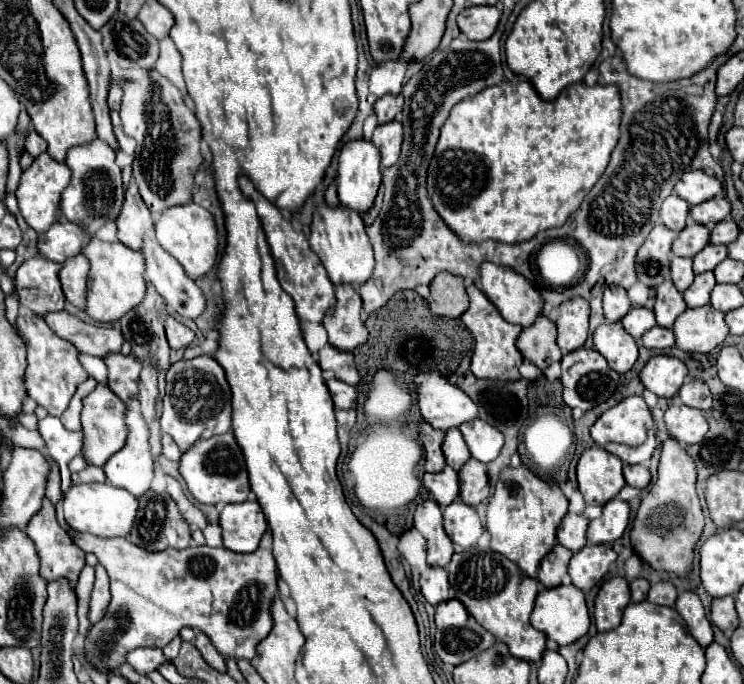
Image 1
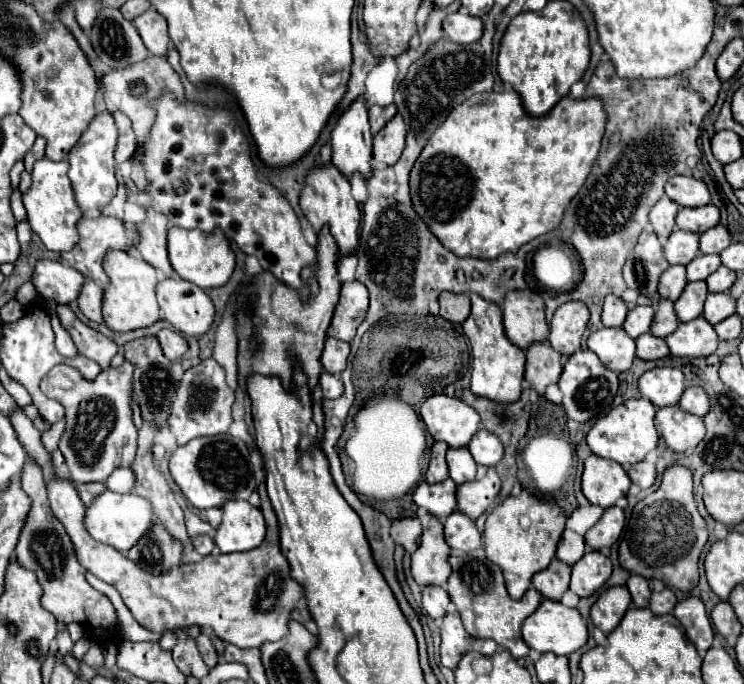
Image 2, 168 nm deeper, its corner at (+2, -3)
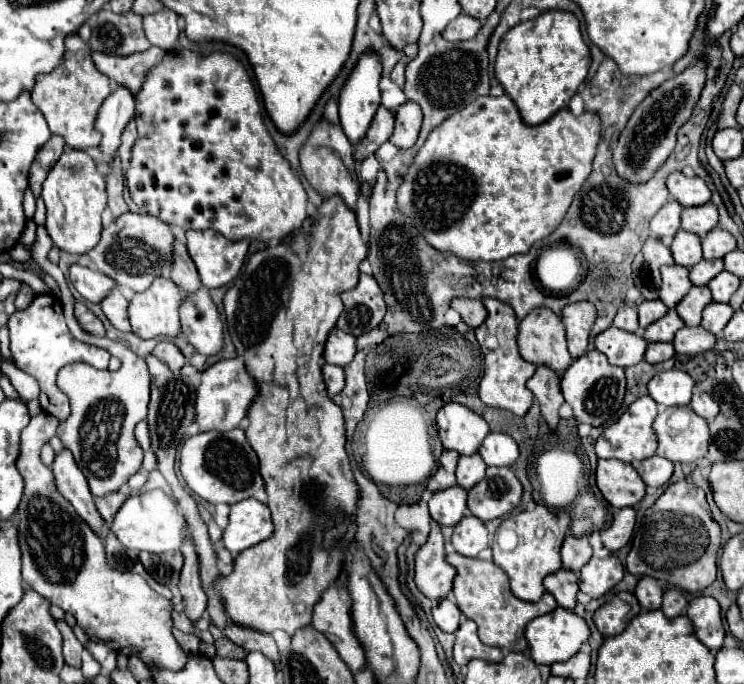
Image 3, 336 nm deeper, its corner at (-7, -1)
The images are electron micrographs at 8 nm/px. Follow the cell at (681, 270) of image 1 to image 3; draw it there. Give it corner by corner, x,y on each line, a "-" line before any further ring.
669,265
669,267
661,267
661,277
663,277
663,285
661,285
661,301
667,307
677,307
677,303
687,295
687,291
693,287
693,283
689,281
689,269
681,267
681,265

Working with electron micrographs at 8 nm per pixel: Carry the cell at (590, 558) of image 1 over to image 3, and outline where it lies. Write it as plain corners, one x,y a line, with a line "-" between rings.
615,555
605,559
589,559
579,573
579,589
593,599
603,597
623,579
623,565

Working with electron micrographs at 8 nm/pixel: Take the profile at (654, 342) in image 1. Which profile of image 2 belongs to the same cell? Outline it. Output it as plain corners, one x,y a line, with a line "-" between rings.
644,333
636,339
636,357
644,359
644,361
656,361
670,355
668,345
664,343
664,339
654,337
650,333

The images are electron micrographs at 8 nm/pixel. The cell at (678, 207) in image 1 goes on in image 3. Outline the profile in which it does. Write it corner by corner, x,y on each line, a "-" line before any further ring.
677,201
665,203
651,219
651,233
659,239
671,239
681,229
681,211
683,207

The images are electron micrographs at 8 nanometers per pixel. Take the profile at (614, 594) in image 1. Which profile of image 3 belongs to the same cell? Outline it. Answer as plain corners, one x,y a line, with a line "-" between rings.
621,591
595,611
593,621
605,637
611,637
619,635
639,611
641,609
637,605
637,597
631,591

